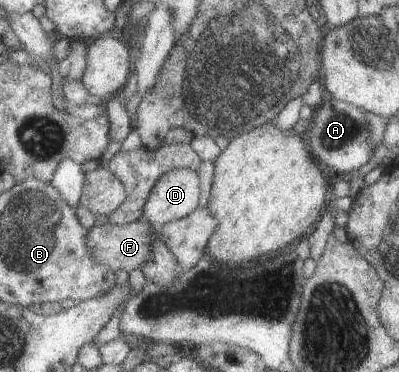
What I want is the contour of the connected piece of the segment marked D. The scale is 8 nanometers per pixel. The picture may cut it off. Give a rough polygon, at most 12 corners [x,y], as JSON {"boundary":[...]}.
{"boundary":[[196,170],[166,172],[151,189],[144,214],[154,226],[201,206]]}

